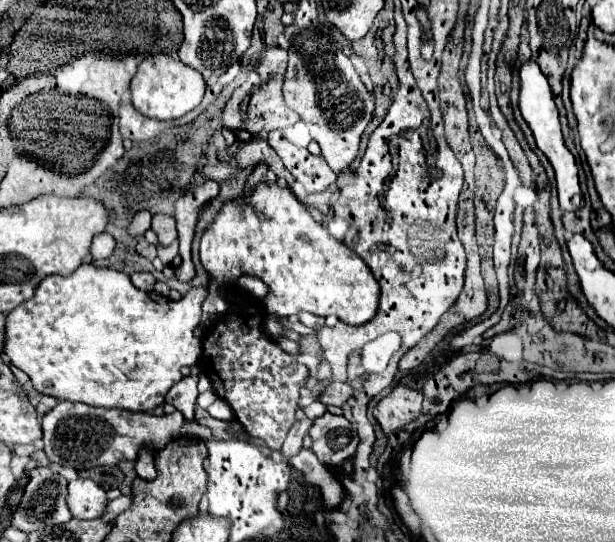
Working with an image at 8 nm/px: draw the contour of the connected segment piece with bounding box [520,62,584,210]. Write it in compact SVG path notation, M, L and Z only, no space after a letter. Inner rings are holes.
M524 62L520 70L520 112L524 120L530 124L532 134L536 138L538 148L548 156L550 164L556 170L556 184L558 184L558 198L560 198L560 208L562 210L580 210L584 206L584 198L580 192L580 182L578 182L578 166L572 156L572 152L564 144L564 136L560 132L560 120L558 120L558 108L550 90L550 84L546 76L542 74L540 66L536 62Z

